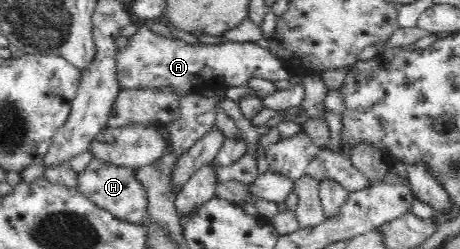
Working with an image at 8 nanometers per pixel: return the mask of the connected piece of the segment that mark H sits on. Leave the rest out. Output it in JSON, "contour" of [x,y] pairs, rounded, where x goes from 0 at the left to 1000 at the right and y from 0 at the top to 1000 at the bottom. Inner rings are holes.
{"contour":[[[198,643],[167,703],[167,755],[189,799],[237,843],[250,871],[287,896],[311,892],[322,863],[322,791],[315,739],[298,711],[298,683]]]}

